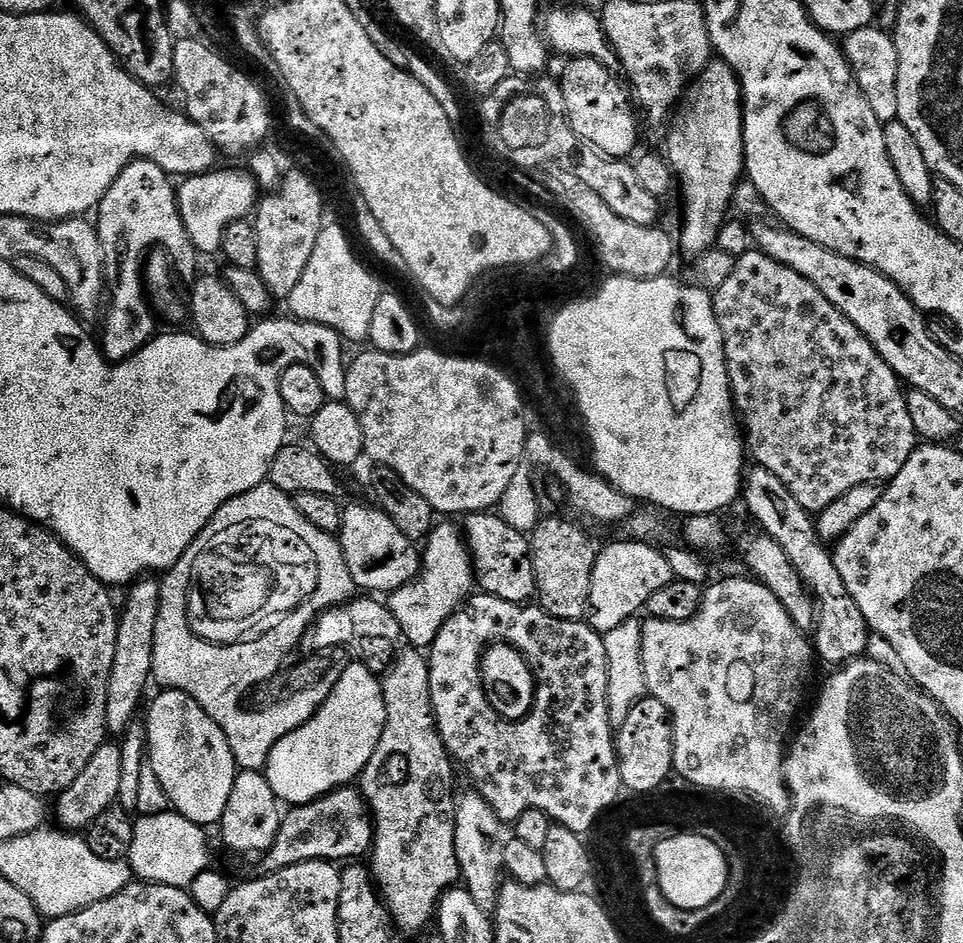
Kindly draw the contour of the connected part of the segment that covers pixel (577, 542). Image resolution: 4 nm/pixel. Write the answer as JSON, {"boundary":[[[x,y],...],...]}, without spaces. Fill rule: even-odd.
{"boundary":[[[541,519],[540,523],[532,529],[530,533],[530,543],[532,546],[532,561],[534,562],[534,578],[536,579],[536,596],[538,597],[539,607],[550,613],[554,618],[563,620],[584,620],[588,615],[588,603],[590,602],[590,574],[594,574],[594,562],[598,551],[597,545],[592,545],[592,540],[576,524],[571,524],[568,520],[548,520]]]}

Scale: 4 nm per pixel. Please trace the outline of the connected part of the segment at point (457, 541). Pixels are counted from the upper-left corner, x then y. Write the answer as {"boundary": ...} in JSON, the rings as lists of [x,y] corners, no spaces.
{"boundary":[[[437,523],[430,536],[436,540],[452,540],[449,548],[440,544],[432,552],[432,584],[425,578],[417,578],[391,593],[386,600],[388,609],[392,611],[394,618],[398,618],[403,639],[412,643],[409,645],[419,646],[424,650],[432,647],[438,630],[442,630],[442,626],[453,614],[454,605],[450,599],[444,597],[444,592],[448,596],[456,596],[460,588],[472,586],[474,582],[472,562],[461,529],[457,525],[455,528],[452,524]]]}

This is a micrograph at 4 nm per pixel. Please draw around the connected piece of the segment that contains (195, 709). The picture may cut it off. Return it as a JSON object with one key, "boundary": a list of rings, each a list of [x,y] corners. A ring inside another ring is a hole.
{"boundary":[[[164,690],[161,696],[146,708],[148,721],[147,763],[152,765],[162,790],[166,790],[168,803],[186,818],[197,822],[218,822],[230,802],[237,774],[236,759],[230,750],[226,734],[210,718],[202,706],[184,692]]]}

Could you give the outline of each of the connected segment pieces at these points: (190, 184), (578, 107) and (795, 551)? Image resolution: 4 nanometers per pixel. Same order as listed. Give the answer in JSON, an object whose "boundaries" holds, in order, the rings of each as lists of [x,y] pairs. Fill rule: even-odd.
{"boundaries":[[[[203,172],[200,176],[189,176],[179,181],[176,201],[186,234],[197,253],[217,255],[222,246],[224,232],[234,222],[248,220],[258,207],[258,185],[255,176],[244,172]]],[[[572,58],[565,64],[568,65],[564,68],[564,76],[559,77],[560,89],[566,98],[566,116],[574,134],[578,134],[584,143],[591,144],[607,156],[631,157],[637,151],[636,139],[640,132],[636,129],[637,109],[630,99],[629,89],[612,77],[613,69],[596,60]]],[[[759,466],[751,467],[743,479],[742,502],[760,524],[759,529],[779,545],[786,558],[790,558],[800,581],[804,583],[814,601],[815,655],[819,659],[821,656],[826,663],[832,664],[831,666],[843,666],[849,660],[861,659],[868,650],[868,623],[862,610],[858,610],[858,602],[850,598],[850,590],[846,590],[846,582],[842,582],[842,574],[838,574],[838,566],[834,566],[829,547],[817,533],[811,513],[795,501],[794,496],[774,474]]]]}

